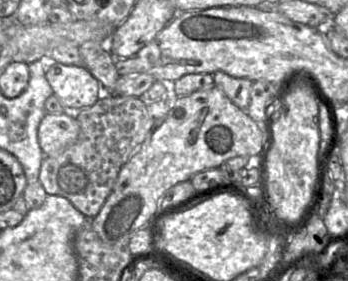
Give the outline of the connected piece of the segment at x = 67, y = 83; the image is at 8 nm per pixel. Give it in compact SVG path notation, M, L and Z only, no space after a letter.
M55 63L46 71L46 79L69 112L93 106L102 95L100 82L84 65Z

